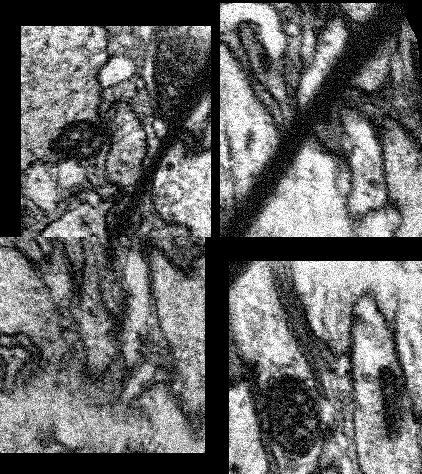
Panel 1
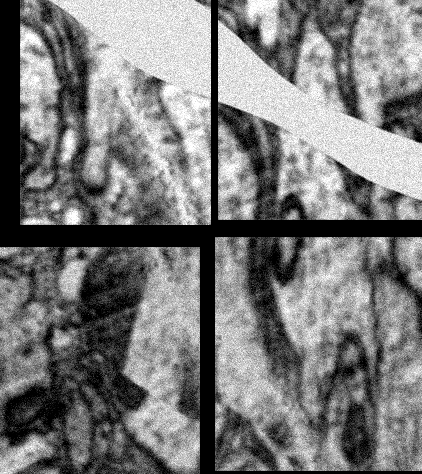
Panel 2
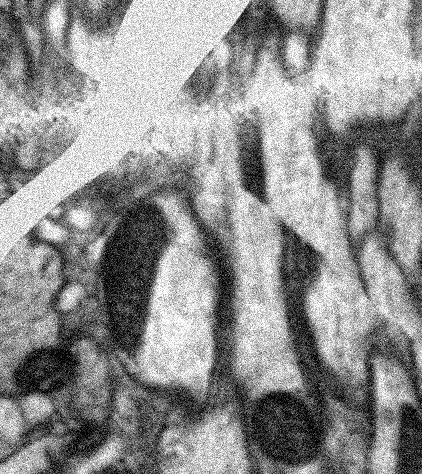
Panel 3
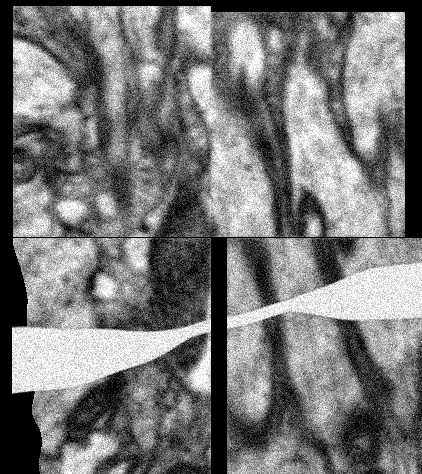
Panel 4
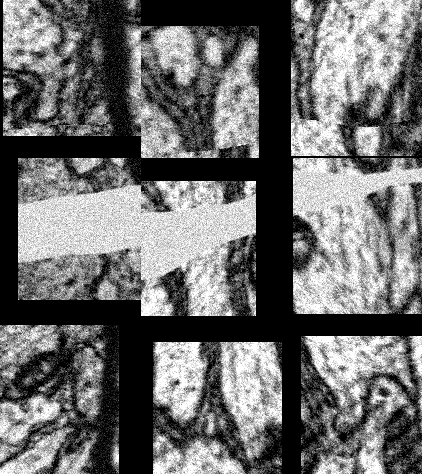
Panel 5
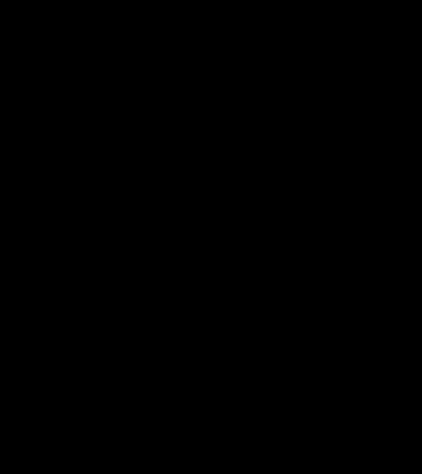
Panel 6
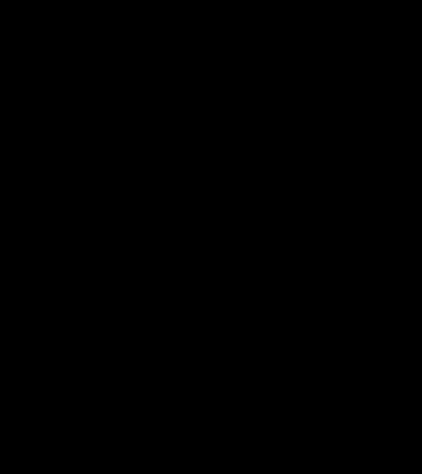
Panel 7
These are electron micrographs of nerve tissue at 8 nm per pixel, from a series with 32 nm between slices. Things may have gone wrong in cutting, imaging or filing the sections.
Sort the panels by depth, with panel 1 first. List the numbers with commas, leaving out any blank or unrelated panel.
1, 3, 5, 4, 2

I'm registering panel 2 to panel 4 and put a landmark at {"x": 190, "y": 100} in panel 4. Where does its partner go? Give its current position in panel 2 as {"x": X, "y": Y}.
{"x": 160, "y": 107}

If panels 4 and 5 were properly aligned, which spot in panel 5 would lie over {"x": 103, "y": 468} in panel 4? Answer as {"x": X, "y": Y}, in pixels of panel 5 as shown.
{"x": 39, "y": 432}

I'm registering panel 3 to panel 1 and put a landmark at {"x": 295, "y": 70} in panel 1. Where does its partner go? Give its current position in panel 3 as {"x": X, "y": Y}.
{"x": 237, "y": 78}

